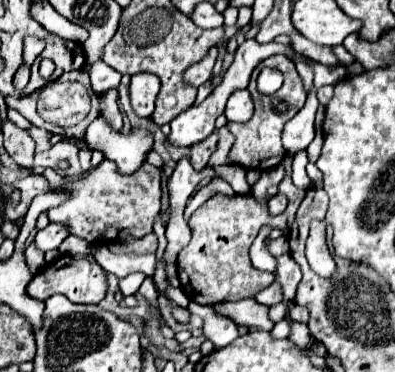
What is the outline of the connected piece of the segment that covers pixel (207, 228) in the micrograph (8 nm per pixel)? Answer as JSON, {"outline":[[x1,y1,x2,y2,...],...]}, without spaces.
{"outline":[[286,167,286,175,282,179,282,191,288,197,286,213,278,217,270,217,264,205,260,205,252,195,214,195,202,207,198,207,188,225,192,229,192,241,178,253,178,277,184,293,196,301,214,305,222,302,240,301,254,297,258,291,266,289,275,279,272,273,254,271,250,261,250,247,262,229,262,225,272,225,288,233,294,213,304,197,304,191,296,189,292,183,292,171]]}

